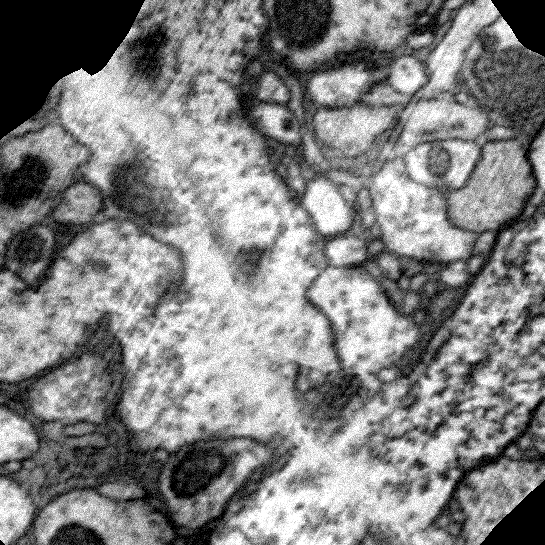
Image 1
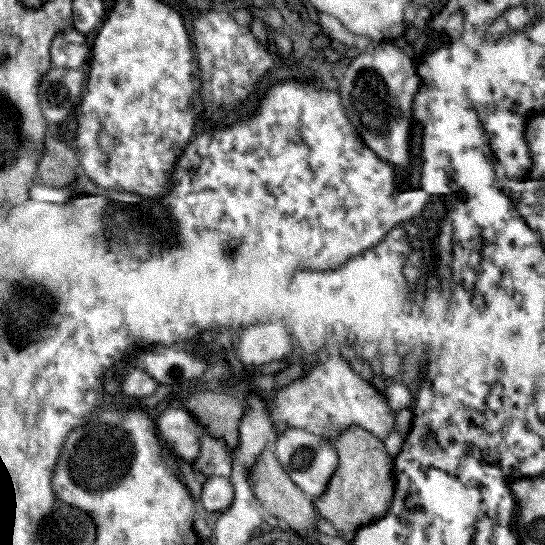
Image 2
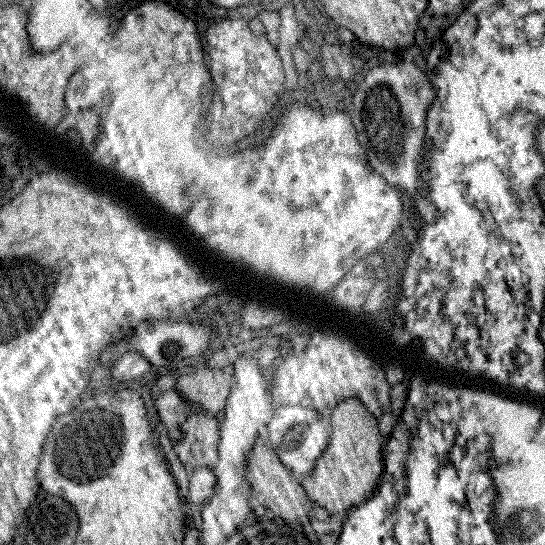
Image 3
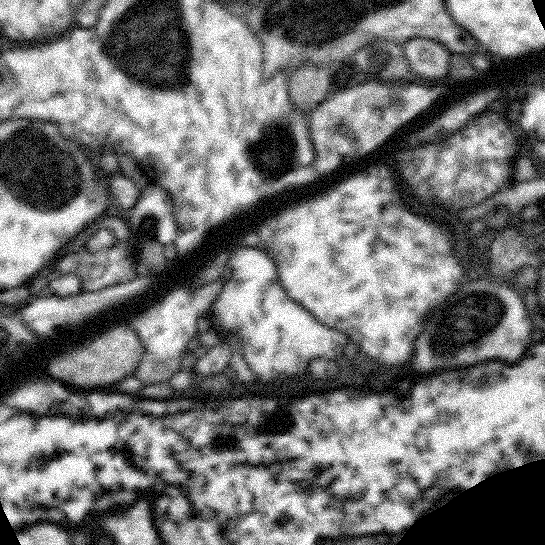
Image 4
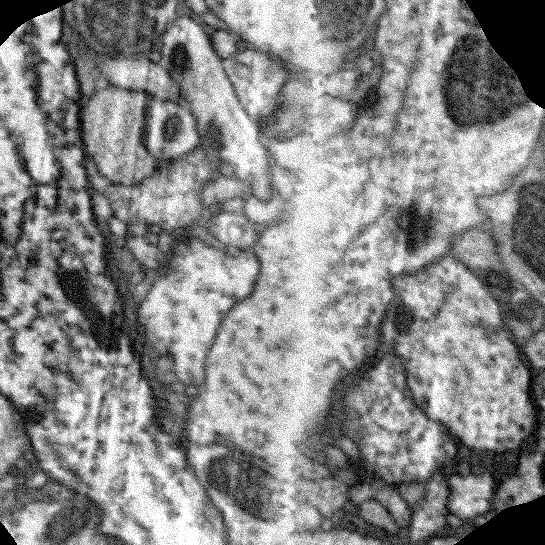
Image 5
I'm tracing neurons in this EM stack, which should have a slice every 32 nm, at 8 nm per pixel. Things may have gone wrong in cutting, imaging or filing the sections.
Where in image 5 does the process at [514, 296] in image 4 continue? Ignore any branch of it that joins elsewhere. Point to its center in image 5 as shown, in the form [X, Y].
[258, 506]

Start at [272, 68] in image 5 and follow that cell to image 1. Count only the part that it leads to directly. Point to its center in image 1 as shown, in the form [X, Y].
[383, 94]

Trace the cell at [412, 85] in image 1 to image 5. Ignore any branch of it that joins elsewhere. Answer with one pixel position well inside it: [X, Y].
[223, 45]

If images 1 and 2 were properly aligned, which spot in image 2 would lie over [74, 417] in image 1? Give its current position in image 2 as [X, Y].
[247, 41]

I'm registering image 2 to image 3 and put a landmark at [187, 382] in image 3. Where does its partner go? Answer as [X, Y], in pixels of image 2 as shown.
[195, 403]

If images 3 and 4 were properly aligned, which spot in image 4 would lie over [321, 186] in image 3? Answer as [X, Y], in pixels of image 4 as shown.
[399, 275]

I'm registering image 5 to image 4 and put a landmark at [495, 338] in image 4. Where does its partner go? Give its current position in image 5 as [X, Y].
[245, 519]

